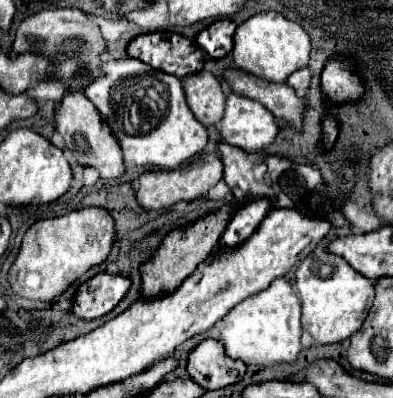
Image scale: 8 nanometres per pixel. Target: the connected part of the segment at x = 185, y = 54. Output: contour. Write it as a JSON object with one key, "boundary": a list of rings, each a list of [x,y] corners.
{"boundary":[[[173,32],[141,34],[127,44],[127,54],[179,78],[203,68],[203,52],[191,40]]]}

